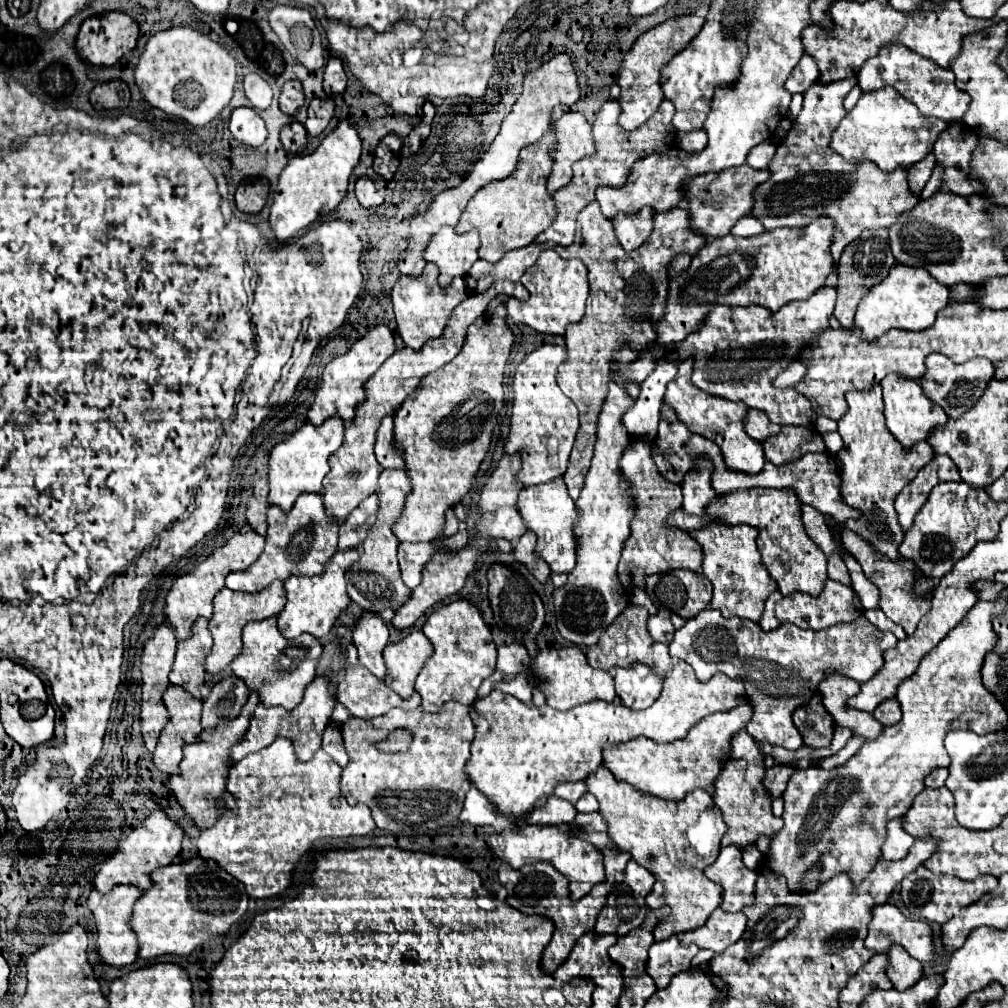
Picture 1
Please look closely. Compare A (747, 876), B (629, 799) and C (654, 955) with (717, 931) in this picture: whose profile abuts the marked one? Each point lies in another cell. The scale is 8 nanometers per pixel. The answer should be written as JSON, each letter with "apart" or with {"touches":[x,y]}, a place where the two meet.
{"A":{"touches":[727,911]},"B":{"touches":[702,925]},"C":{"touches":[687,944]}}

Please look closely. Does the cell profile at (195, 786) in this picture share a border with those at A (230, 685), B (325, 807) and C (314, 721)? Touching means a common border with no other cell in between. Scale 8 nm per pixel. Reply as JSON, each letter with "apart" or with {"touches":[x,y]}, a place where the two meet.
{"A":{"touches":[232,719]},"B":{"touches":[216,818]},"C":{"touches":[241,734]}}

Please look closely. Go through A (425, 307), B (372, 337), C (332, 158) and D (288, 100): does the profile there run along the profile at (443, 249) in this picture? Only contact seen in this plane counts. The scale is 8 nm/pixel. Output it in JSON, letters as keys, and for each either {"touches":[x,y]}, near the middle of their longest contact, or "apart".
{"A":{"touches":[436,276]},"B":"apart","C":"apart","D":"apart"}

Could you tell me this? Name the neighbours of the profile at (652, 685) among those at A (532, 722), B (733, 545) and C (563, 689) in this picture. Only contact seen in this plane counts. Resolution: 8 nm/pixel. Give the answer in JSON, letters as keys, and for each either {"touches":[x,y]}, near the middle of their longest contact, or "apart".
{"A":{"touches":[646,707]},"B":"apart","C":{"touches":[613,685]}}

